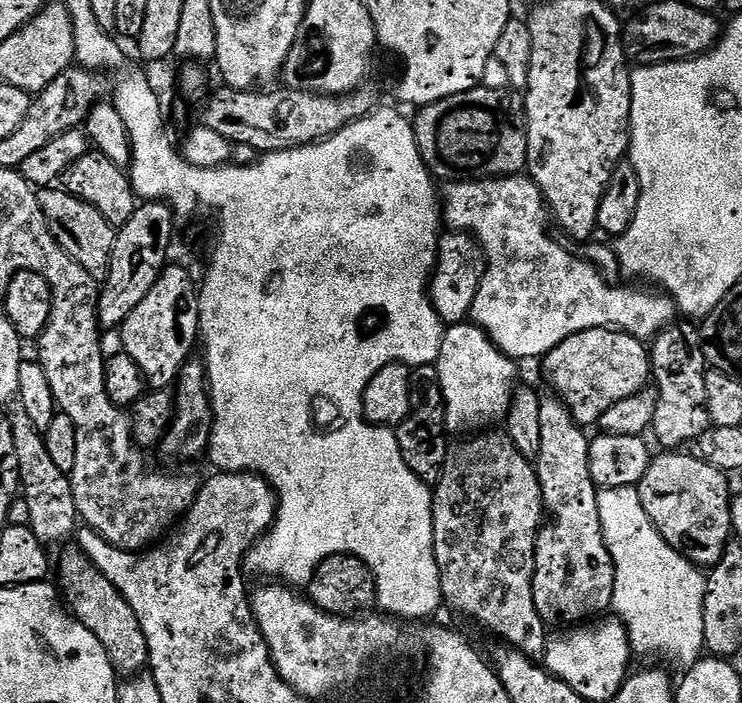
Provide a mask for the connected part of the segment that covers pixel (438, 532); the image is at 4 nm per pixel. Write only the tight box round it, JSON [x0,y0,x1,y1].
[432,430,549,658]

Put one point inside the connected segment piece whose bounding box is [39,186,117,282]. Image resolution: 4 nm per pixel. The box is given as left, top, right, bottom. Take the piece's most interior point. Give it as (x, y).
(86, 236)

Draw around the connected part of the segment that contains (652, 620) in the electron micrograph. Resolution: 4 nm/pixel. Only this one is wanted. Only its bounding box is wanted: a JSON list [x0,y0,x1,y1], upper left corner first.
[598,487,705,666]

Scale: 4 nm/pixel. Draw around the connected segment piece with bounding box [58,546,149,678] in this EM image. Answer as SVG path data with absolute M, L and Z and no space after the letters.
M72 546L69 552L61 554L58 588L72 615L92 631L98 642L102 642L112 667L121 677L135 677L149 667L148 643L142 622L138 622L138 614L134 614L118 586L114 586L114 582L110 582L110 578L106 578L106 574L90 558L86 558L79 547Z

